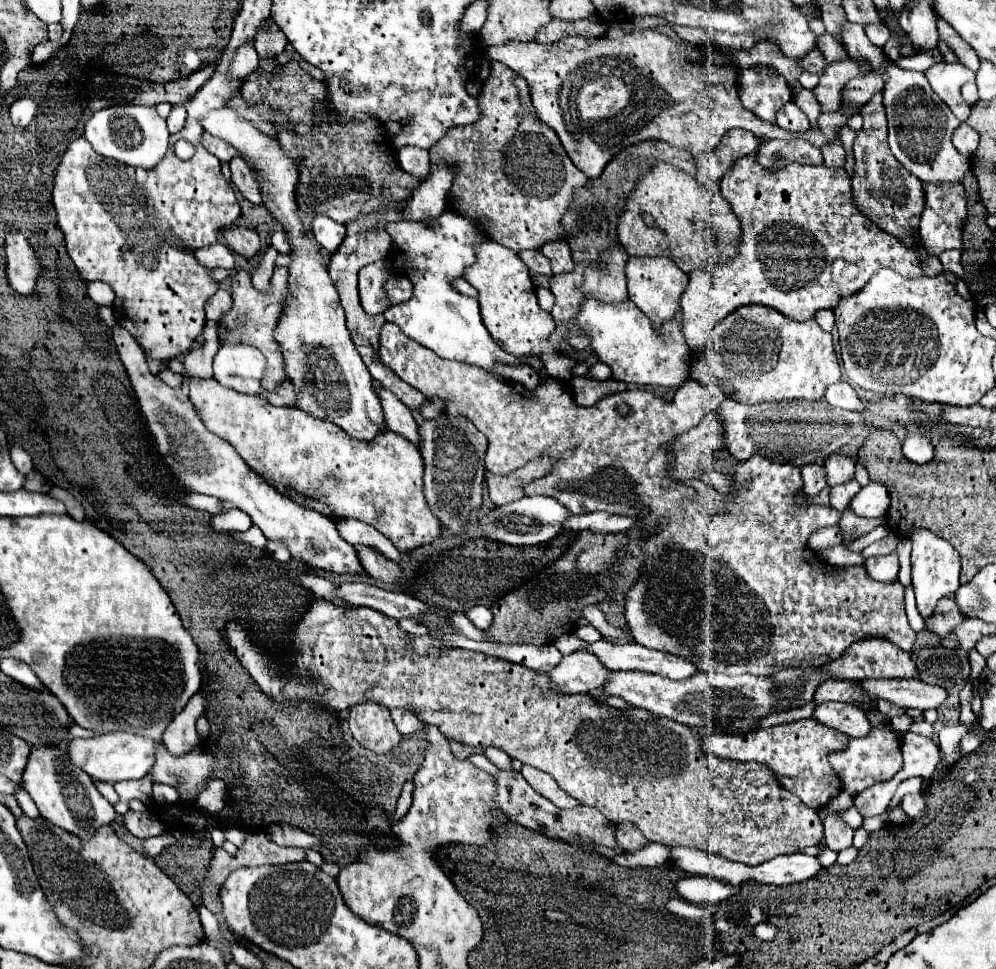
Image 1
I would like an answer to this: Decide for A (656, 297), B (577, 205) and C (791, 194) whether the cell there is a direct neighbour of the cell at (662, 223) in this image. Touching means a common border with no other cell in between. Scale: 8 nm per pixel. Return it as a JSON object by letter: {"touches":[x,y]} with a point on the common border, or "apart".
{"A":{"touches":[662,256]},"B":{"touches":[635,187]},"C":{"touches":[740,236]}}

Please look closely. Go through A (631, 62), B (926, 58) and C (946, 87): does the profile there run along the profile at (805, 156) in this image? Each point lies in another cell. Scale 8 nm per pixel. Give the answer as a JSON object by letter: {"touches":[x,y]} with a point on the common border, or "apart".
{"A":{"touches":[794,138]},"B":"apart","C":"apart"}

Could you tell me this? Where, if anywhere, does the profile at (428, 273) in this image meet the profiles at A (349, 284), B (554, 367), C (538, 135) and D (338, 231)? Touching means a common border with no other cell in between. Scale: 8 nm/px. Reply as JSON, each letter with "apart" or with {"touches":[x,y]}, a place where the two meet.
{"A":{"touches":[390,236]},"B":{"touches":[491,335]},"C":{"touches":[471,217]},"D":"apart"}

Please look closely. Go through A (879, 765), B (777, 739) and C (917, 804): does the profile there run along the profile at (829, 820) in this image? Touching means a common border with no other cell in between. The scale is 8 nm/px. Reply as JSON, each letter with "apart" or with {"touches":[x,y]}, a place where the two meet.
{"A":{"touches":[848,793]},"B":{"touches":[830,800]},"C":"apart"}

